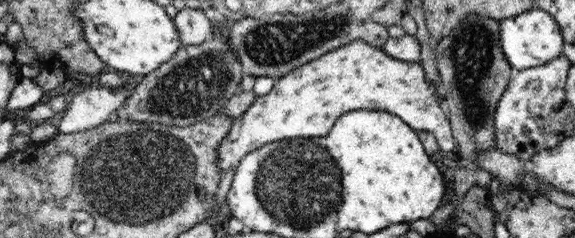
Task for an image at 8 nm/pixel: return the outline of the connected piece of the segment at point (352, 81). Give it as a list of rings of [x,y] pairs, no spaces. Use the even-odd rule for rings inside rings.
[[[357,39],[345,46],[335,48],[319,58],[310,60],[297,68],[287,72],[285,76],[276,79],[269,94],[258,96],[255,102],[247,108],[247,111],[232,121],[229,132],[217,148],[217,163],[219,174],[225,174],[228,170],[236,170],[239,161],[252,150],[261,148],[263,145],[282,141],[283,139],[309,138],[309,136],[325,136],[335,120],[341,114],[352,111],[379,111],[398,116],[405,121],[413,130],[423,130],[431,133],[439,143],[440,150],[454,155],[453,146],[455,139],[452,135],[450,117],[444,109],[443,96],[439,99],[435,85],[431,85],[425,75],[423,67],[419,63],[393,59],[381,48],[375,48],[364,40]]]

